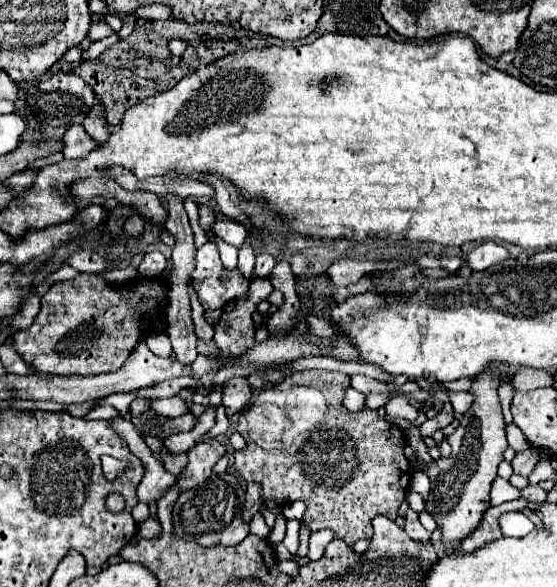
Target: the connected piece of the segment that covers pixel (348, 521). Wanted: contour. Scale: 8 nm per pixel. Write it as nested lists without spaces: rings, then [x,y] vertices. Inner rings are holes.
[[[311,369],[293,373],[285,381],[265,387],[245,415],[241,415],[237,429],[247,441],[247,447],[235,451],[233,457],[237,471],[245,481],[257,481],[263,485],[265,501],[305,501],[309,507],[305,509],[303,521],[311,531],[331,529],[338,538],[352,546],[355,541],[373,535],[371,519],[375,515],[387,515],[389,519],[397,517],[411,481],[411,465],[403,453],[405,433],[397,425],[385,421],[371,409],[361,409],[357,413],[343,409],[343,391],[349,383],[349,375],[345,373]]]

